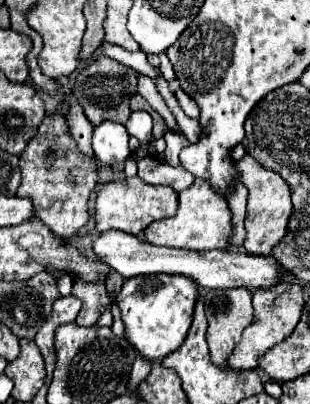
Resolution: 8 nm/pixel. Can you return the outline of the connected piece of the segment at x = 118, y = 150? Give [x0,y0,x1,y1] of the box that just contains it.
[92,122,130,166]

